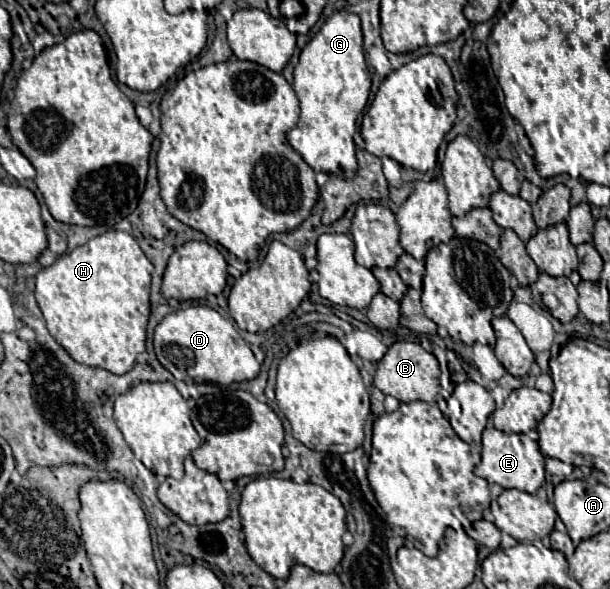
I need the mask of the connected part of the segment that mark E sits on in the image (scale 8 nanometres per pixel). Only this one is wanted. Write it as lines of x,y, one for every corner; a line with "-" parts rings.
489,423
483,431
481,463
475,467
475,473
489,483
497,483
505,489
537,493
537,489
545,483
545,457
541,455
537,441
531,441
527,435
503,433

